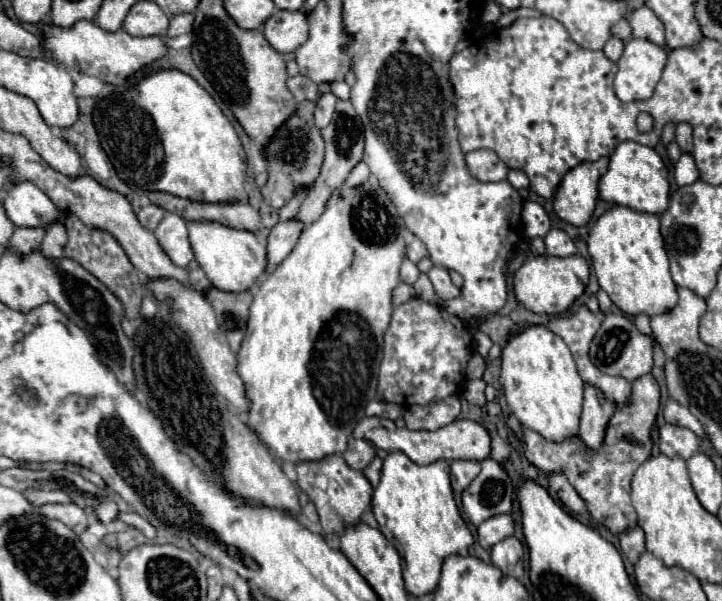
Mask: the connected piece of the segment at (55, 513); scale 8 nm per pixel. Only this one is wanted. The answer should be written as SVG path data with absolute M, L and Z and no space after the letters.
M46 503L40 507L40 513L48 519L58 519L62 521L66 527L70 527L76 535L80 535L86 527L88 527L88 517L84 515L84 511L70 503L70 505L60 505L60 503Z

